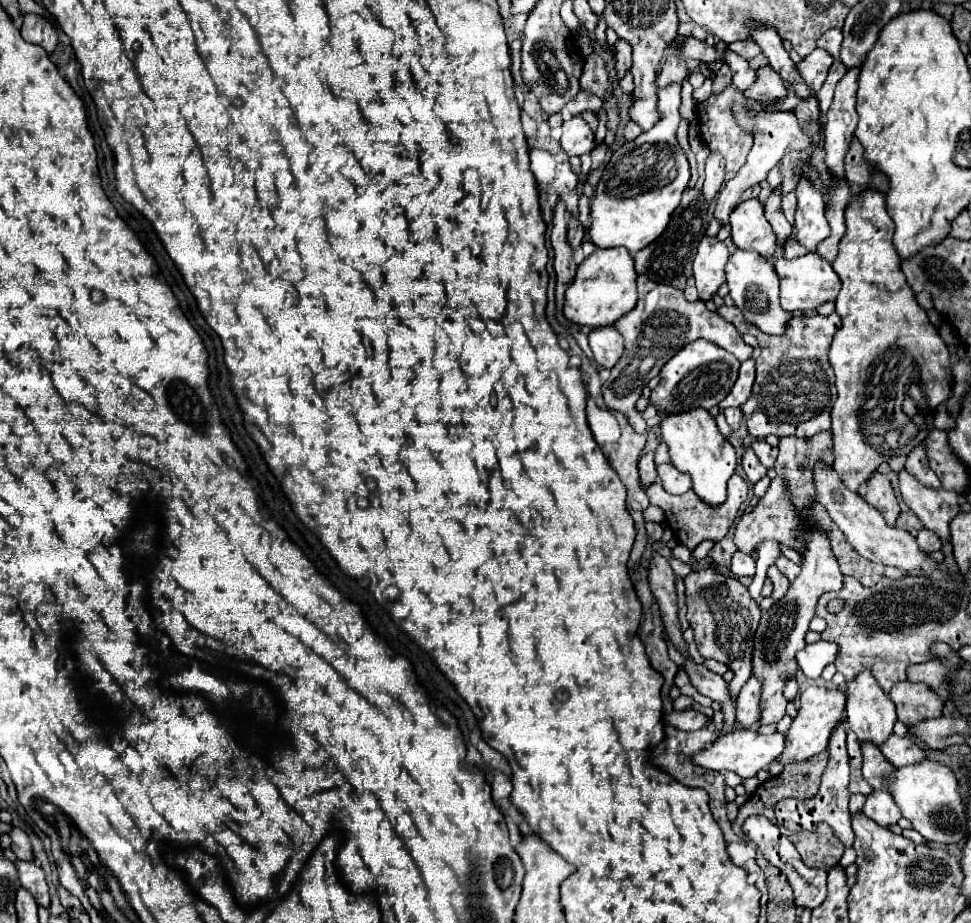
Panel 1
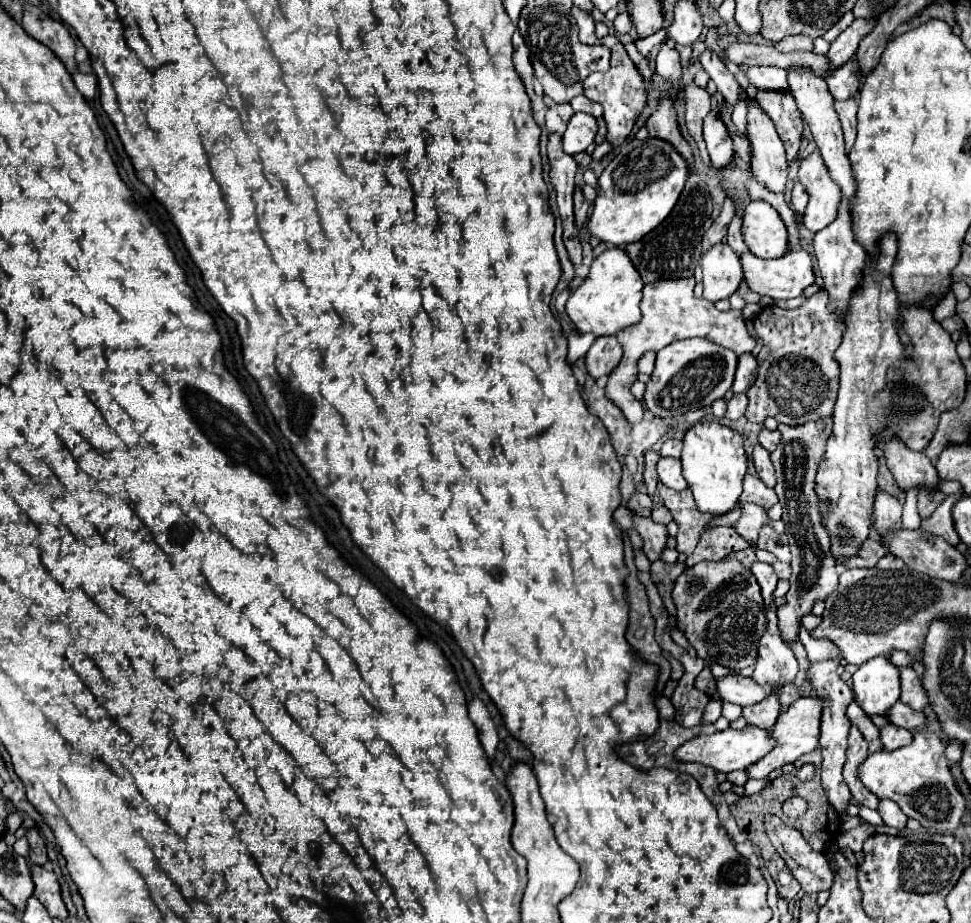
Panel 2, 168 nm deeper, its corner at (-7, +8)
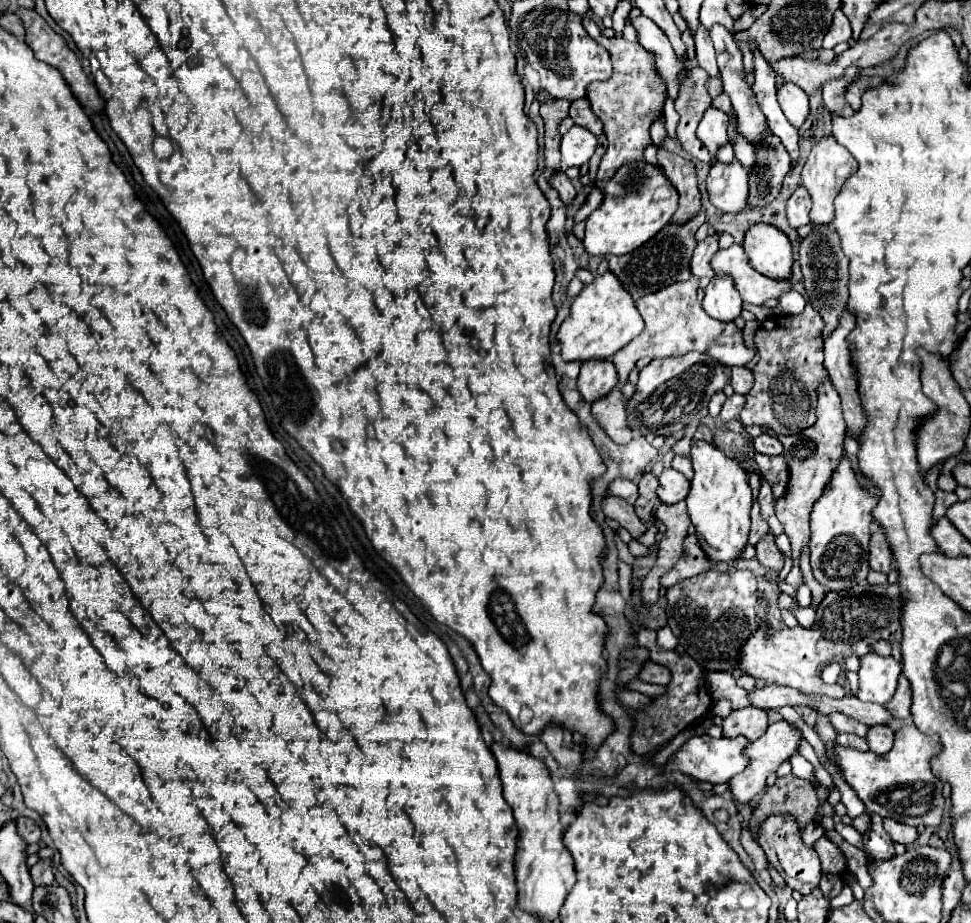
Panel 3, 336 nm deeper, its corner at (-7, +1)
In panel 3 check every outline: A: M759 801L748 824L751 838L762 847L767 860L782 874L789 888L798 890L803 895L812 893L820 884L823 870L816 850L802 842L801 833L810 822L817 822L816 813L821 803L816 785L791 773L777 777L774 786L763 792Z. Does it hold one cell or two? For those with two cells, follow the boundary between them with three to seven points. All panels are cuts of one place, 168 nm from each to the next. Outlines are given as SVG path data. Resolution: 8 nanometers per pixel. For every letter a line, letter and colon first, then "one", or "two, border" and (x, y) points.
A: two, border (801, 832), (786, 813), (772, 814), (758, 828), (757, 841)

